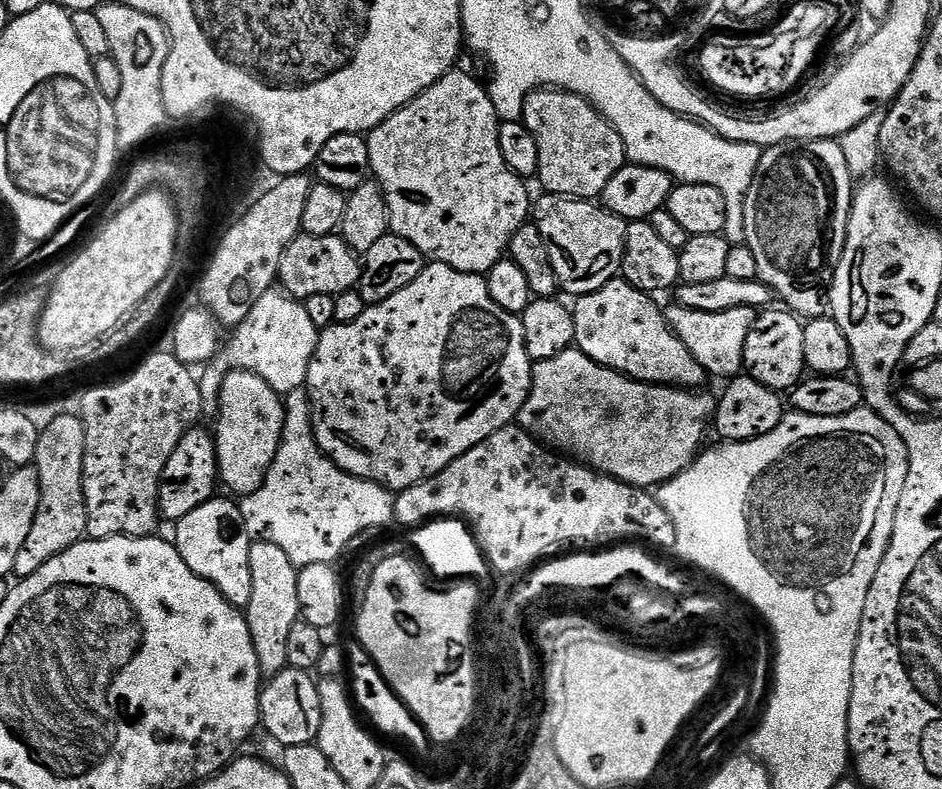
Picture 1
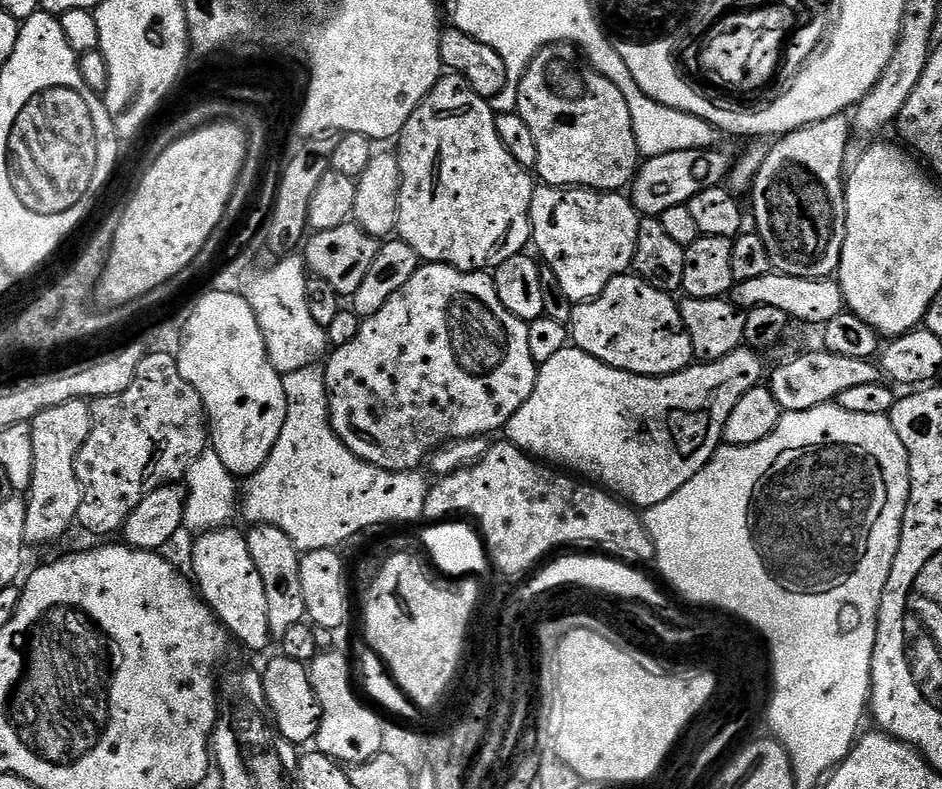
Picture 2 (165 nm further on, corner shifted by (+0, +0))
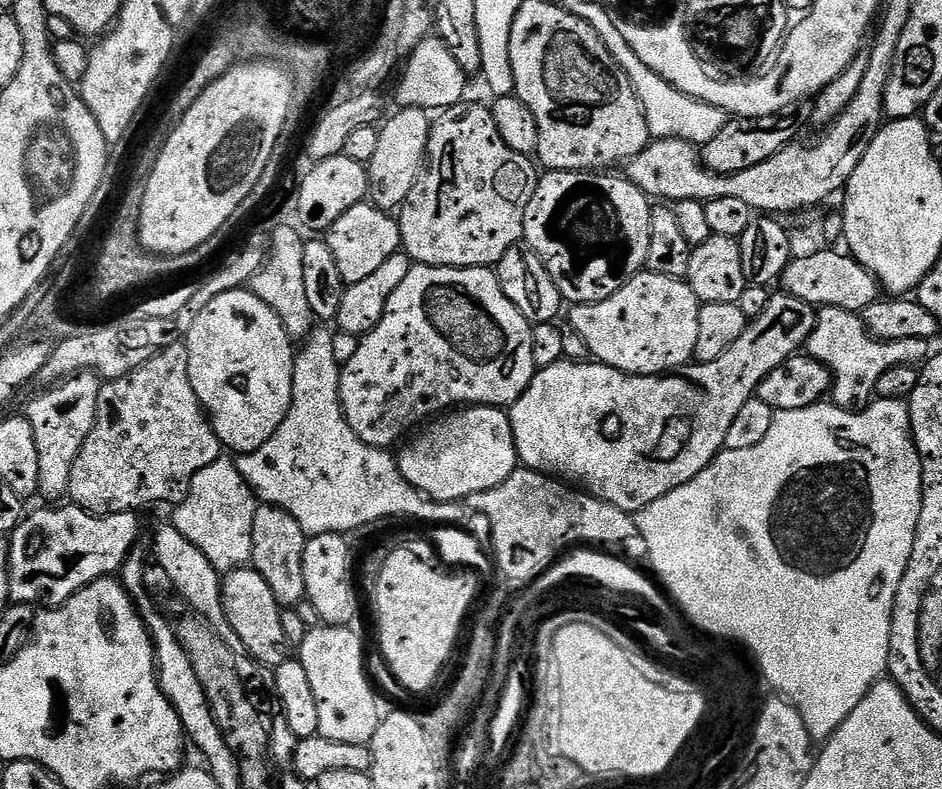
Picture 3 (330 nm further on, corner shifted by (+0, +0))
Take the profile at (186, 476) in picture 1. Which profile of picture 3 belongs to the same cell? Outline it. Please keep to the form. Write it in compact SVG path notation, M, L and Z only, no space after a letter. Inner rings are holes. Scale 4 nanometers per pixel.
M44 506L41 512L29 511L10 533L8 540L8 595L15 603L33 606L59 606L78 594L88 584L119 573L132 547L142 535L136 512L119 512L109 516L94 516L83 508Z

